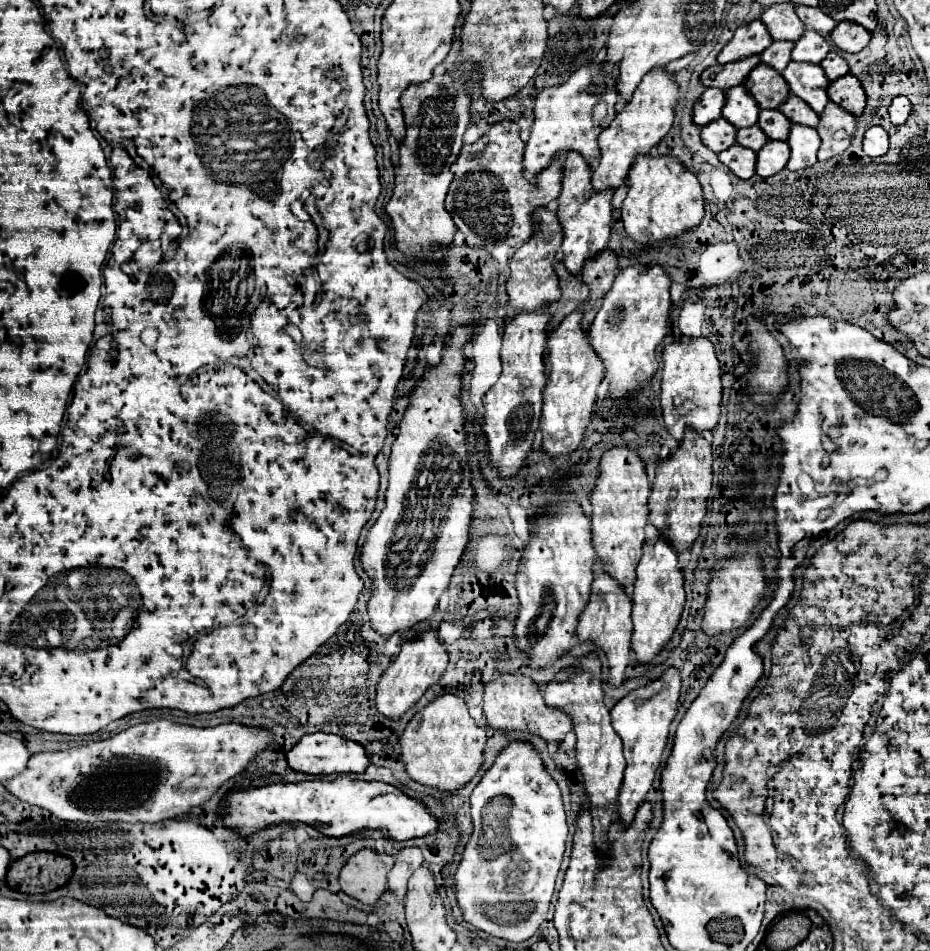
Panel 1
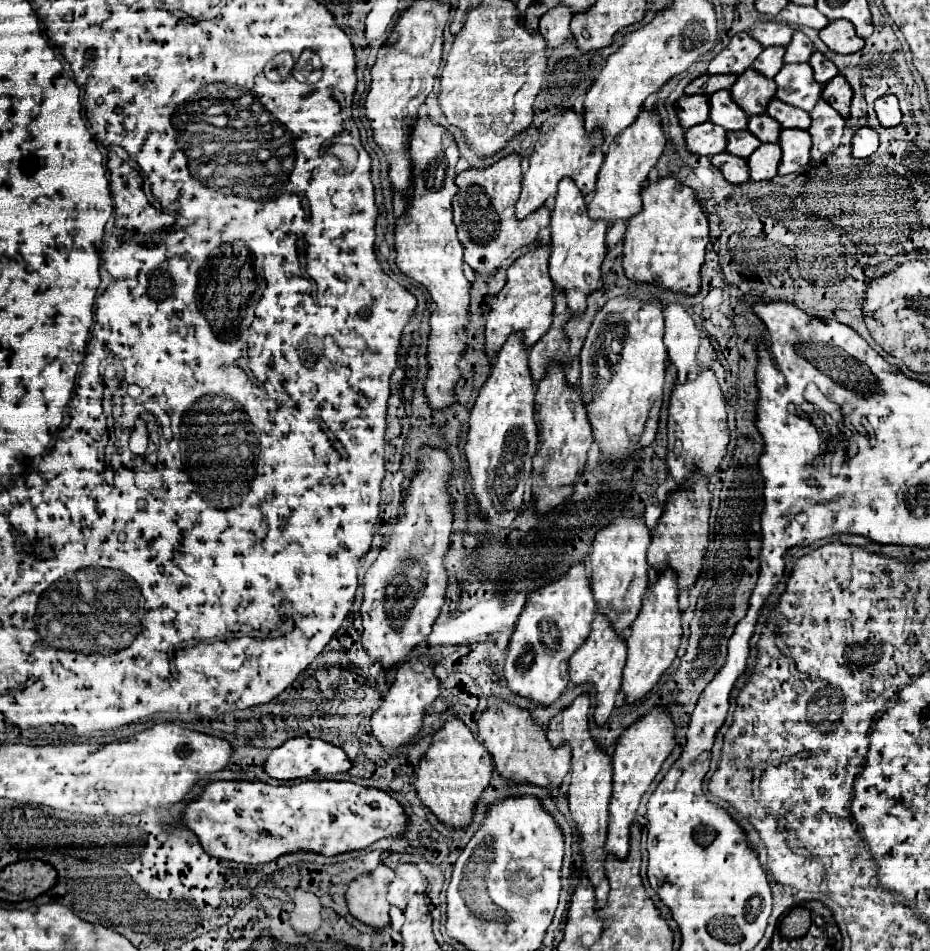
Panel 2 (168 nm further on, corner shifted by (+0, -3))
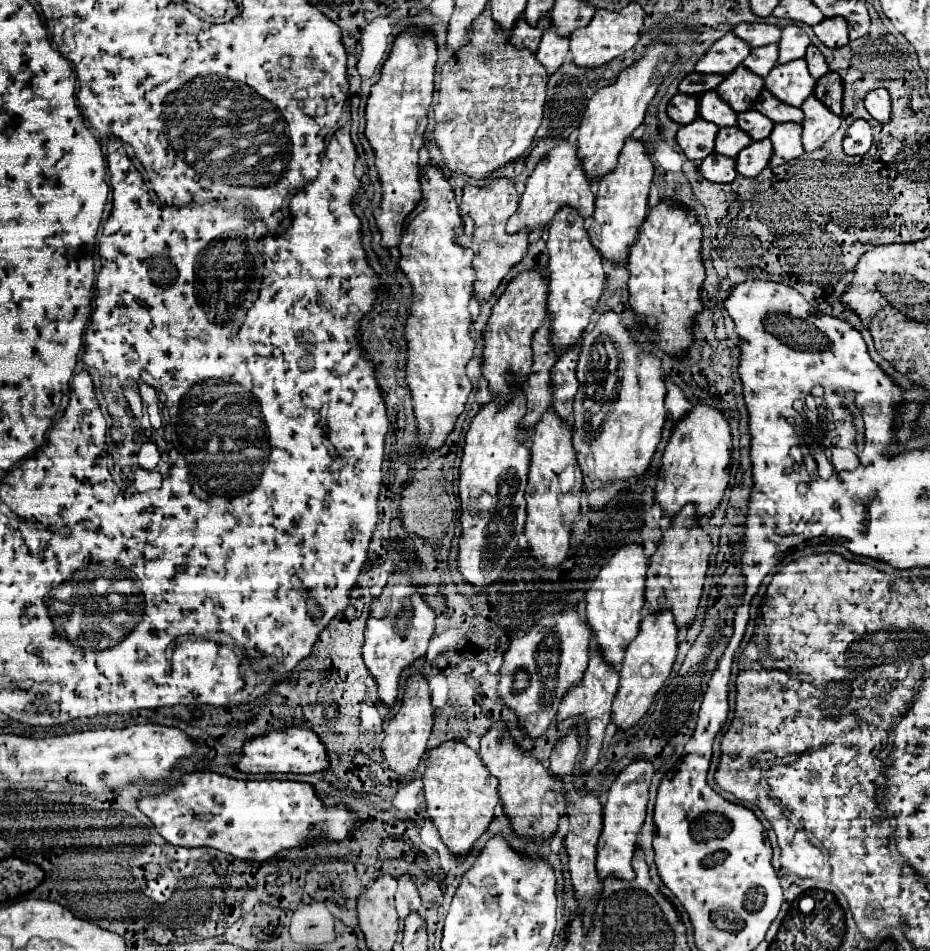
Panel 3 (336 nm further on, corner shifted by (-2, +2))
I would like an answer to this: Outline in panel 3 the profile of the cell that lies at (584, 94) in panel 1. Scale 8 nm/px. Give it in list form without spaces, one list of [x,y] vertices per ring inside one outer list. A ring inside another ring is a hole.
[[[560,139],[554,149],[542,157],[538,161],[538,165],[534,167],[532,175],[528,177],[526,189],[520,197],[518,209],[516,213],[508,219],[506,231],[508,233],[516,233],[518,229],[526,227],[526,229],[536,229],[538,225],[548,225],[550,219],[556,215],[556,211],[562,205],[570,205],[574,209],[580,211],[582,217],[592,215],[594,213],[594,191],[592,191],[592,181],[588,179],[582,159],[578,157],[578,147],[576,143],[570,143],[568,139]]]

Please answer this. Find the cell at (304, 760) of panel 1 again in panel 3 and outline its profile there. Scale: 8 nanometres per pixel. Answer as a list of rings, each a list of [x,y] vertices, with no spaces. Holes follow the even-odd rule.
[[[298,727],[260,735],[254,741],[246,743],[242,753],[244,757],[236,763],[236,767],[244,773],[320,773],[330,767],[328,751],[318,735],[314,731]]]

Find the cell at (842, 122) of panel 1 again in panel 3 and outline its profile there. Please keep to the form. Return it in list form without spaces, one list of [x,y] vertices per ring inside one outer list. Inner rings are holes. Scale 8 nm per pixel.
[[[810,95],[800,109],[804,111],[802,143],[804,151],[810,153],[814,149],[820,149],[838,131],[842,119],[834,115],[816,95]]]

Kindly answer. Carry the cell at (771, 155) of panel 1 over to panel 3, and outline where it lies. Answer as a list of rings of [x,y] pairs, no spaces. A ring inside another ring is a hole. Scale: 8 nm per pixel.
[[[768,139],[752,141],[740,155],[736,157],[736,171],[744,177],[756,177],[772,157],[772,143]]]

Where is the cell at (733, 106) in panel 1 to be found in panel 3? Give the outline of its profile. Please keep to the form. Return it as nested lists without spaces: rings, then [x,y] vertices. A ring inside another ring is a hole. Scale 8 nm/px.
[[[714,89],[700,95],[698,115],[710,123],[716,123],[718,127],[736,125],[736,111],[728,103],[724,103],[724,99]]]

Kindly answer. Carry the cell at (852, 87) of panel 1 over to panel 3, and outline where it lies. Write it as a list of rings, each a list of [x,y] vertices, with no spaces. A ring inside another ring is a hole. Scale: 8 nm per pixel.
[[[830,71],[828,75],[818,79],[814,93],[818,99],[824,99],[824,103],[828,103],[832,111],[836,111],[836,115],[842,115],[842,91],[844,91],[842,77]]]

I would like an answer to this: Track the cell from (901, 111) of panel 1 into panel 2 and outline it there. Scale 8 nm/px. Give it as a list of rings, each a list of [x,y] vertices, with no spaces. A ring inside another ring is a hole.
[[[882,96],[876,102],[874,110],[876,110],[876,116],[878,116],[882,126],[898,126],[900,124],[902,112],[898,108],[898,98],[896,96]]]

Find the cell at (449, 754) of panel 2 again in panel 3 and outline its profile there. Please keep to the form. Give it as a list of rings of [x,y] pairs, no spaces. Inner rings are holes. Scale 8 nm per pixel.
[[[450,739],[430,749],[422,781],[428,815],[434,821],[444,845],[456,855],[466,855],[496,815],[498,779],[490,775],[478,751],[470,749],[460,739]]]

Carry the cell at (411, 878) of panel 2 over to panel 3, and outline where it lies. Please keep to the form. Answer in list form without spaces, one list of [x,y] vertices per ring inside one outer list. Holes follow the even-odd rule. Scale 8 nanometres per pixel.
[[[402,875],[398,879],[398,891],[396,891],[396,909],[400,919],[406,919],[410,911],[420,909],[420,895],[414,879],[410,875]]]

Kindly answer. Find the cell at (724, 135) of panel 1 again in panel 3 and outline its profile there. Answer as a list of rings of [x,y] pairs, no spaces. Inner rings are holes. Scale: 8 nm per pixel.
[[[696,119],[690,125],[682,125],[678,129],[676,141],[688,159],[702,161],[710,153],[714,153],[718,131],[720,131],[720,127],[716,127],[714,123]]]

